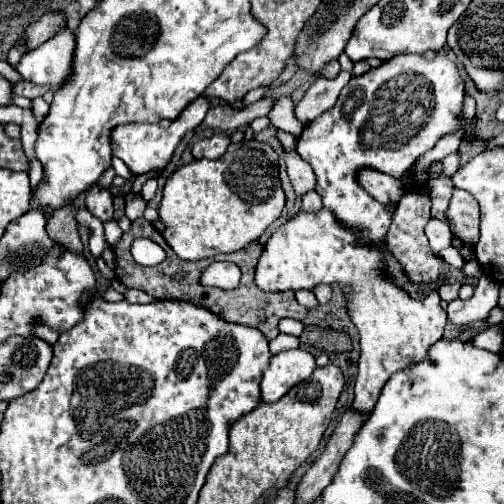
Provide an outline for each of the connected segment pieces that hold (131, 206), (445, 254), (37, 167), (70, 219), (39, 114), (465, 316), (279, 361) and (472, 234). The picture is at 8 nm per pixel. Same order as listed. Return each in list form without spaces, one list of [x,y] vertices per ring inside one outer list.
[[[126,195],[126,215],[128,215],[128,219],[130,221],[134,221],[134,219],[138,219],[138,217],[142,217],[142,213],[144,213],[144,209],[146,209],[146,203],[142,201],[142,197],[134,197],[134,195]]]
[[[451,246],[442,250],[439,255],[446,261],[450,266],[455,269],[460,270],[464,265],[464,260],[460,255],[460,248]]]
[[[32,159],[30,161],[28,173],[32,192],[35,192],[43,176],[43,167],[38,159]]]
[[[74,207],[56,209],[54,215],[48,219],[48,235],[56,243],[62,243],[64,247],[72,249],[74,253],[82,253],[82,241],[78,237],[78,225],[74,213],[76,213]]]
[[[38,97],[32,100],[32,112],[38,121],[41,123],[50,111],[50,105],[46,103],[43,98]]]
[[[482,275],[470,299],[454,299],[448,303],[448,309],[446,309],[448,319],[460,327],[484,321],[488,313],[498,305],[498,289],[497,281]]]
[[[304,349],[280,351],[270,359],[268,369],[262,373],[260,399],[264,403],[274,403],[286,395],[294,385],[308,379],[316,369],[314,355]]]
[[[454,189],[448,207],[448,219],[452,233],[456,233],[464,245],[474,247],[478,243],[478,201],[468,191]]]

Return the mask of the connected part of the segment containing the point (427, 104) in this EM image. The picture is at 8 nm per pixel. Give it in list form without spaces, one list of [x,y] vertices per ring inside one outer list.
[[[412,53],[396,55],[380,67],[366,71],[364,75],[352,75],[336,105],[304,127],[296,143],[296,153],[300,153],[300,157],[312,165],[316,175],[316,191],[322,197],[324,207],[330,209],[346,227],[360,231],[360,243],[378,243],[388,233],[395,208],[392,207],[391,211],[389,207],[387,212],[385,205],[368,195],[357,182],[357,171],[360,171],[360,167],[372,167],[394,179],[402,179],[422,153],[432,149],[440,137],[454,133],[456,127],[464,123],[462,107],[464,81],[456,65],[446,55],[436,55],[434,59]]]

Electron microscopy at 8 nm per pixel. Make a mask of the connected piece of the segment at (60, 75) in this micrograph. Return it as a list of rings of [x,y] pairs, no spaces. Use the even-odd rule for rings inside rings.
[[[62,29],[54,39],[26,53],[14,69],[26,81],[58,89],[72,73],[72,51],[74,33],[70,29]]]

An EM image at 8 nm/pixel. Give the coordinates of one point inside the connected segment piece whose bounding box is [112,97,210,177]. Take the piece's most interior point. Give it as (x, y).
(144, 148)

